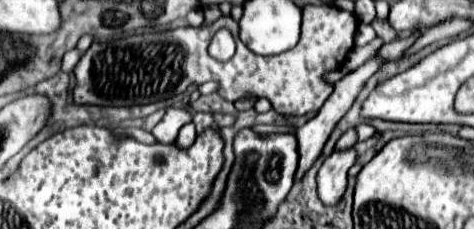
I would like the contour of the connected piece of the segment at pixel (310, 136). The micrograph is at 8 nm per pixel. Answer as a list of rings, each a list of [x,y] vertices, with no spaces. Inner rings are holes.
[[[376,53],[372,59],[368,59],[364,65],[360,65],[356,71],[352,71],[352,73],[348,73],[346,77],[342,77],[340,81],[336,81],[336,85],[334,85],[334,93],[326,99],[326,103],[324,103],[322,109],[316,113],[316,117],[312,117],[308,123],[304,123],[302,127],[296,129],[298,153],[300,153],[300,165],[298,165],[298,171],[296,171],[296,179],[304,177],[304,173],[308,173],[308,169],[316,163],[316,159],[320,157],[322,147],[324,147],[324,143],[328,141],[330,133],[334,131],[336,123],[346,115],[346,111],[348,111],[348,109],[352,107],[352,103],[356,101],[358,93],[364,89],[366,81],[368,81],[368,79],[370,79],[370,77],[372,77],[372,75],[374,75],[382,65],[384,65],[384,59]]]

